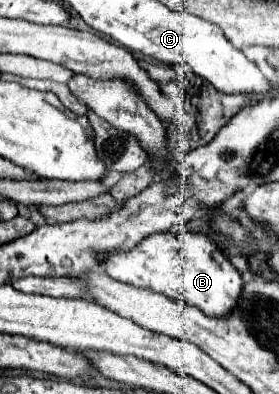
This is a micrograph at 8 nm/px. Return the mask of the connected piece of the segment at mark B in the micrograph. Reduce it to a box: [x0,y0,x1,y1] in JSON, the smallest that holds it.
[101,229,243,317]

